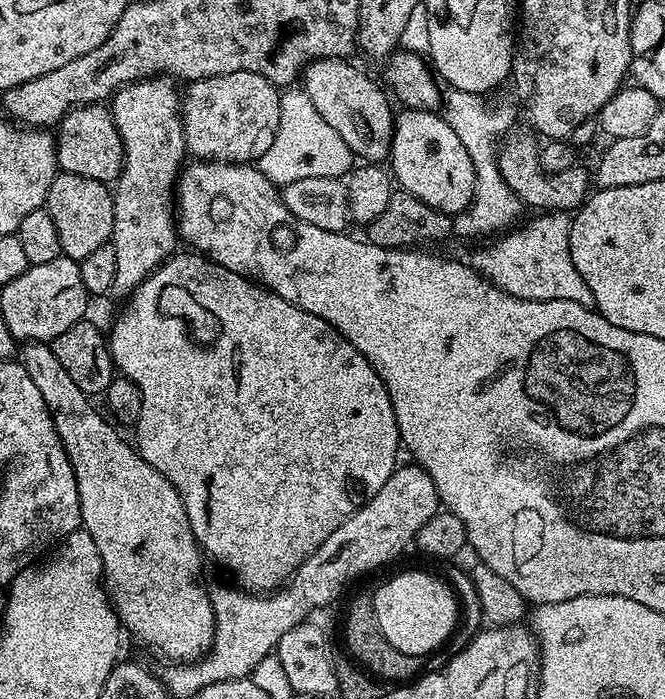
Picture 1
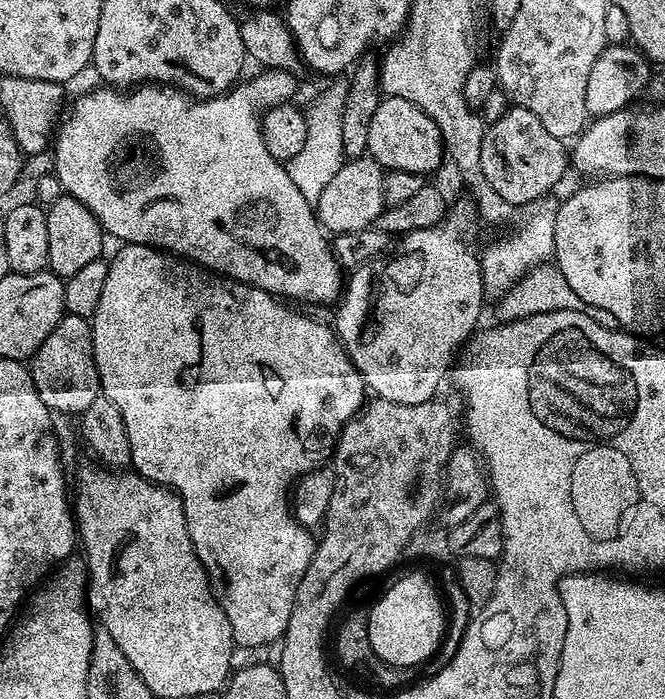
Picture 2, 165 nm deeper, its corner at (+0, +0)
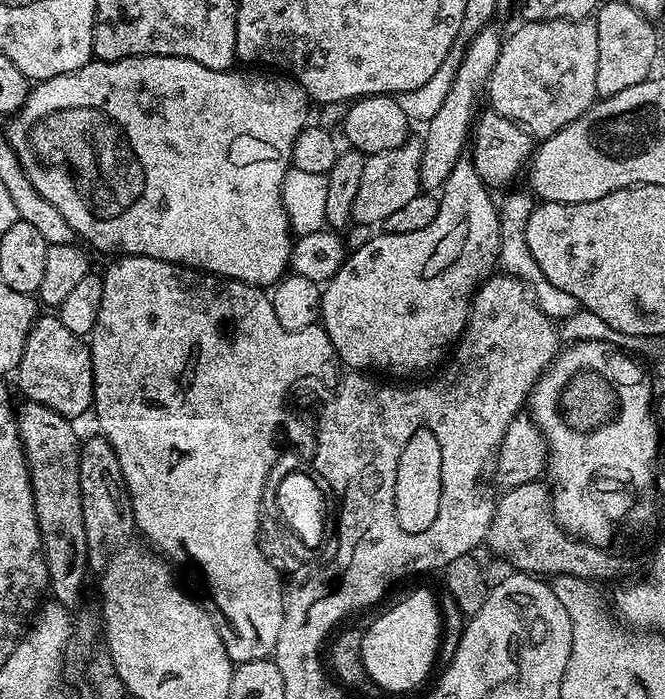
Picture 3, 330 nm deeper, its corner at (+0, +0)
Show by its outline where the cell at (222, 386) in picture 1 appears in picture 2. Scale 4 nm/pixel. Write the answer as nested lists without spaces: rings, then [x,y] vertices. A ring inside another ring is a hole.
[[[124,244],[121,247],[121,252],[116,257],[111,257],[108,273],[106,274],[106,286],[102,289],[102,299],[98,301],[98,310],[90,317],[92,325],[92,341],[94,342],[94,362],[98,366],[98,378],[100,379],[100,390],[103,396],[110,398],[110,402],[114,402],[114,406],[118,406],[118,410],[122,414],[122,422],[126,422],[126,434],[130,438],[130,454],[132,455],[131,467],[139,472],[141,476],[147,480],[152,480],[156,484],[163,484],[173,489],[177,496],[184,504],[184,513],[186,514],[186,522],[188,523],[188,533],[192,539],[194,550],[198,554],[198,558],[202,562],[202,566],[208,571],[209,581],[213,585],[224,587],[223,605],[226,618],[232,627],[232,639],[237,645],[240,644],[244,648],[260,648],[279,641],[284,635],[286,626],[290,622],[290,614],[294,610],[294,598],[298,586],[302,582],[302,578],[306,574],[306,570],[310,566],[313,554],[316,553],[316,545],[318,543],[315,535],[311,536],[309,529],[301,524],[295,515],[290,511],[290,493],[293,491],[294,485],[301,477],[317,471],[321,467],[320,460],[327,461],[333,455],[336,442],[340,439],[340,431],[344,429],[345,424],[348,424],[352,417],[357,415],[363,409],[366,403],[366,389],[362,374],[354,366],[354,362],[350,362],[350,358],[346,354],[346,350],[340,345],[340,339],[336,336],[335,331],[331,327],[328,328],[324,324],[319,324],[316,320],[311,320],[308,316],[303,316],[300,312],[295,312],[295,307],[289,306],[283,299],[277,298],[264,292],[261,288],[252,288],[248,284],[240,284],[236,280],[229,280],[226,276],[221,276],[219,272],[210,272],[207,268],[191,263],[175,254],[169,254],[163,250],[149,248],[147,244]]]

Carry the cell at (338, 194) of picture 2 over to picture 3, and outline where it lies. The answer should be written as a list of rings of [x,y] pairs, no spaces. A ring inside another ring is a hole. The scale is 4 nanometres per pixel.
[[[409,138],[402,146],[385,152],[373,152],[365,159],[362,183],[358,186],[352,207],[352,218],[356,224],[383,225],[384,219],[394,214],[394,210],[410,202],[410,198],[421,195],[420,163],[423,153],[423,143],[419,139]]]

